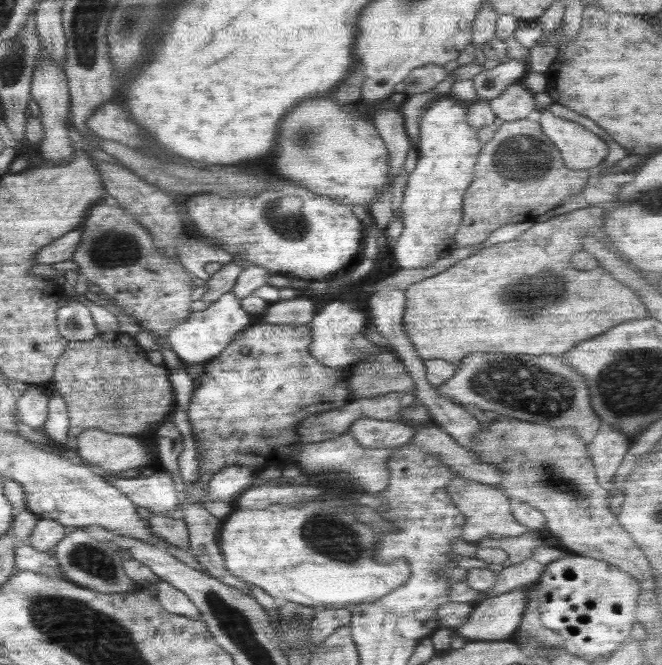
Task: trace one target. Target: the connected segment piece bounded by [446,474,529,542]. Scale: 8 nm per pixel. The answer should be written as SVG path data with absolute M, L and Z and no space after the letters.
M460 474L450 477L450 483L446 485L446 492L452 498L452 502L458 506L458 510L466 516L466 523L462 527L461 538L468 542L479 542L481 538L520 536L529 529L520 524L512 514L513 502L504 496L497 487L470 481Z

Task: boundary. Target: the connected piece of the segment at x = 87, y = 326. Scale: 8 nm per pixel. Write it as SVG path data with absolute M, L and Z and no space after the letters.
M70 301L58 308L58 333L69 341L92 340L99 333L87 306Z

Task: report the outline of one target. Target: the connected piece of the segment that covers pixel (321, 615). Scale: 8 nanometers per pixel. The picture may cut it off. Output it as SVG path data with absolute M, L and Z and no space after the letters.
M343 607L342 609L319 609L309 624L312 633L312 646L321 644L330 634L338 631L338 628L349 625L350 620L350 607Z

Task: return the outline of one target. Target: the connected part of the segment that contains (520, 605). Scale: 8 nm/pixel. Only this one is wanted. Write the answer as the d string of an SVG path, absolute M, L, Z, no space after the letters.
M522 585L500 594L496 597L482 599L474 603L474 608L469 620L457 630L453 630L452 636L466 641L506 641L514 637L519 625L522 623L523 613L527 606L527 593L530 585Z

